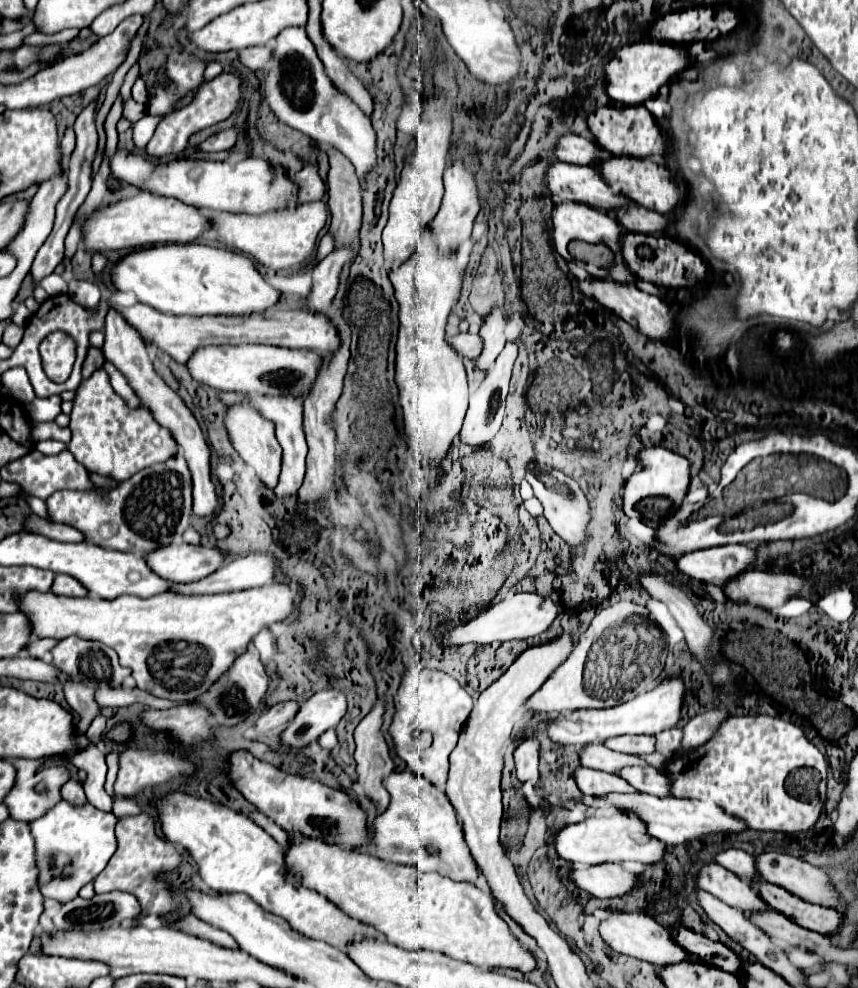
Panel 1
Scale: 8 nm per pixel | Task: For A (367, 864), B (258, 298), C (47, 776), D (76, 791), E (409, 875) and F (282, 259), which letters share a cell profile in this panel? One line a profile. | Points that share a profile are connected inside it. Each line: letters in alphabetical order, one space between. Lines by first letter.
A E
B
C
D
F

